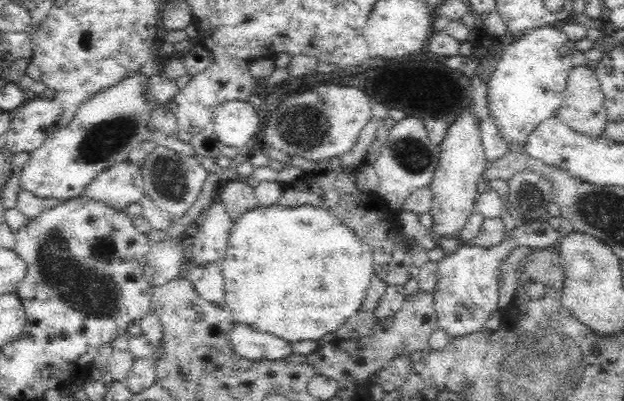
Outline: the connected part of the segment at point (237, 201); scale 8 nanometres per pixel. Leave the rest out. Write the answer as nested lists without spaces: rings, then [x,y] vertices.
[[[240,180],[225,182],[220,198],[220,204],[225,206],[227,215],[234,222],[245,213],[260,207],[255,190]]]

